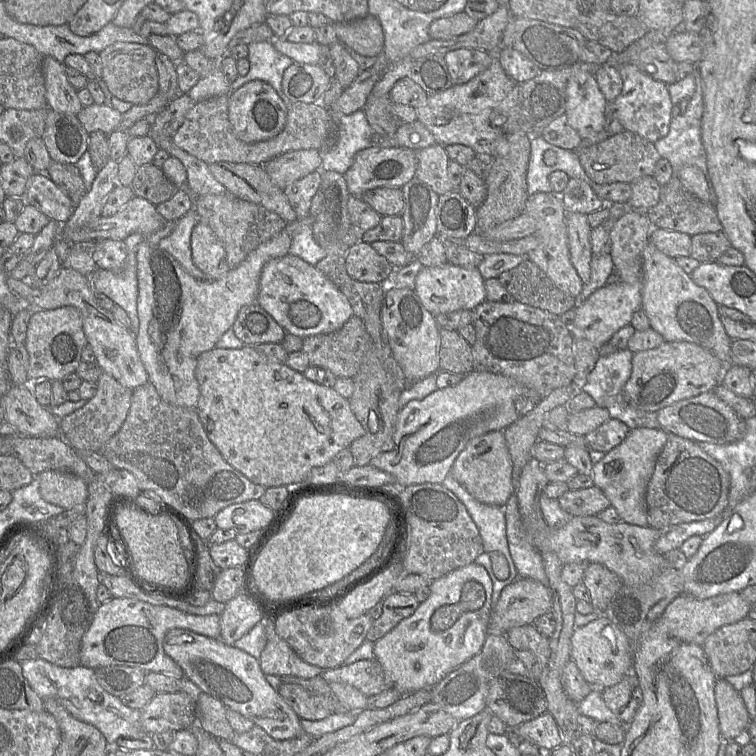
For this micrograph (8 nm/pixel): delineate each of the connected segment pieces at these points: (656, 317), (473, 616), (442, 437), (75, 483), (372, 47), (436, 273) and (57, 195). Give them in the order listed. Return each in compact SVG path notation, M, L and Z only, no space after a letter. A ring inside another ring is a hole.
M650 240L643 250L641 283L641 308L645 311L647 318L649 319L650 327L658 332L665 341L686 341L695 343L710 351L723 363L726 363L727 367L728 365L734 365L731 363L732 340L725 332L718 313L718 305L705 288L700 287L693 282L690 275L684 272L684 270L675 262L674 258L659 251Z
M471 563L458 568L430 583L428 599L416 611L374 643L374 659L382 666L392 680L393 688L402 695L422 689L431 689L451 671L477 655L483 648L488 634L492 612L491 600L493 583L487 570L479 564Z
M472 371L454 385L437 389L422 400L411 400L400 409L393 435L394 448L370 461L393 475L397 486L442 483L457 456L474 437L490 431L503 431L529 413L541 400L540 395L499 374Z
M46 470L38 475L41 497L64 510L85 504L88 484L79 476L60 470Z
M368 14L361 19L333 24L338 41L347 49L367 57L377 57L383 52L384 33L376 17Z
M450 263L423 266L415 279L415 292L423 306L435 317L458 310L473 310L486 301L484 281L477 268L463 268Z
M46 173L33 174L26 183L23 199L50 220L65 223L73 213L77 201L73 201Z

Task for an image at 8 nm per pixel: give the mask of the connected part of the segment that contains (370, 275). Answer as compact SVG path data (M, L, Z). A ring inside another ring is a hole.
M363 240L350 246L346 255L345 266L352 278L362 282L381 284L389 284L396 269L370 243Z

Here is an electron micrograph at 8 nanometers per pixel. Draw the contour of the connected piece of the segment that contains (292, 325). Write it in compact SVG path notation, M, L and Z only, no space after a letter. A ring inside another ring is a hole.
M290 253L269 260L263 267L256 303L283 327L301 338L339 329L353 309L340 289L314 265Z

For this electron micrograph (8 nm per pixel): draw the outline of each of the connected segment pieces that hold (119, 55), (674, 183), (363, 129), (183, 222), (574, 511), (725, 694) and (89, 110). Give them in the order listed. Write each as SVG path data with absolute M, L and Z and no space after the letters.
M114 43L99 53L102 65L101 80L114 97L133 105L146 104L159 92L155 62L157 53L150 44Z
M675 175L661 187L659 201L646 211L646 215L653 228L682 232L690 236L707 232L720 232L723 229L715 207L686 190Z
M363 109L347 115L335 115L336 144L321 152L322 171L333 170L342 175L351 167L360 150L372 147L372 130Z
M192 207L174 223L172 232L159 241L158 247L172 255L187 273L198 280L207 280L204 273L193 263L191 254L191 233L199 220L195 208Z
M593 485L579 490L568 490L558 498L560 507L572 516L591 516L611 506L604 492Z
M724 678L717 679L715 700L722 739L733 741L742 731L747 730L752 719L740 692Z
M94 103L83 107L77 117L88 134L101 131L109 135L118 129L122 114L113 106Z

